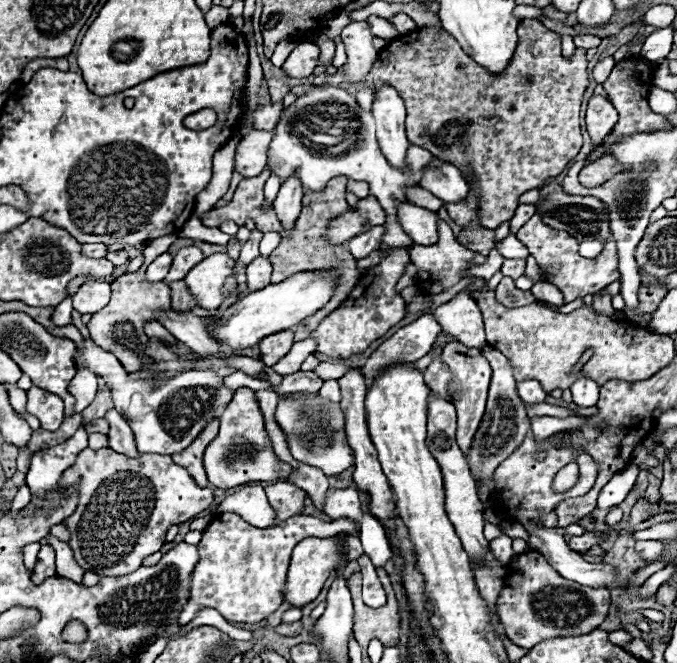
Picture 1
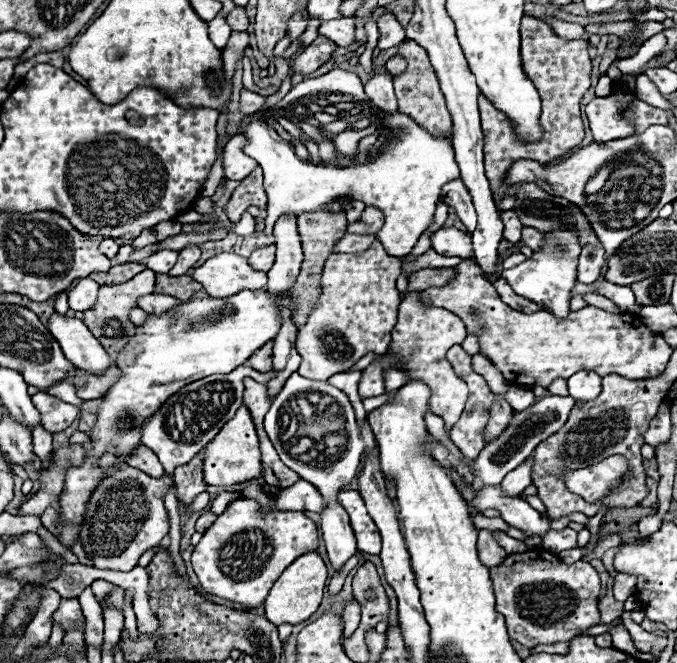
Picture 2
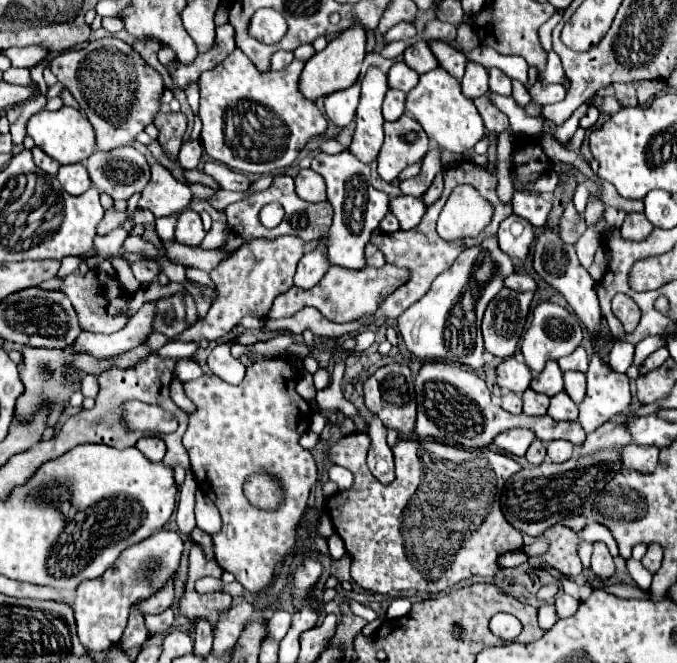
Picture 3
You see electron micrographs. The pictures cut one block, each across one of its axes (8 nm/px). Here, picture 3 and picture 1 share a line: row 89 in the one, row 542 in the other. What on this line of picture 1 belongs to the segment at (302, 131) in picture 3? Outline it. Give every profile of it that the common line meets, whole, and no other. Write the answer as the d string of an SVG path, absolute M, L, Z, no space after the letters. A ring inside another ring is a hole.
M218 514L204 530L198 544L200 560L192 574L190 600L180 614L180 625L188 624L200 608L214 608L228 622L258 624L266 620L284 602L282 588L286 584L286 572L294 546L308 536L324 538L340 532L358 536L358 526L348 518L324 522L320 518L300 514L272 528L256 528L236 514Z

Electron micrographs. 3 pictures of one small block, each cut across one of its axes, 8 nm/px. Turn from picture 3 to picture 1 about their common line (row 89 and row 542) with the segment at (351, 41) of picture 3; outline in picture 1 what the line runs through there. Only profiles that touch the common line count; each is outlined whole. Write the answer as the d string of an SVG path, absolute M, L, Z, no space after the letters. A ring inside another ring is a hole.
M340 534L330 538L304 538L300 544L296 544L292 552L292 562L288 568L288 582L284 586L284 600L292 606L306 606L310 604L322 590L326 578L330 572L338 568L346 560L346 542Z

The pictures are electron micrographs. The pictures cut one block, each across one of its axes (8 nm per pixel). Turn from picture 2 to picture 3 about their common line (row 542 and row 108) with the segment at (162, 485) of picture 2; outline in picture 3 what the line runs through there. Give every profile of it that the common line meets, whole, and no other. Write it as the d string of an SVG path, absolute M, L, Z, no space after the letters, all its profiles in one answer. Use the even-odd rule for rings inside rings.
M114 36L90 42L82 50L58 54L52 60L52 72L86 112L96 132L98 150L134 144L136 134L140 134L160 110L160 96L164 92L160 74L152 70L132 46Z

